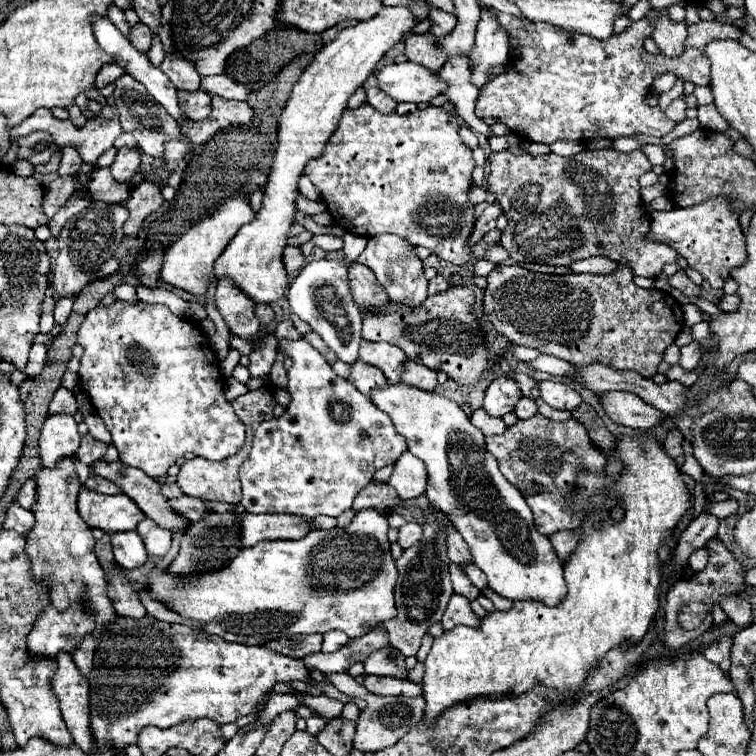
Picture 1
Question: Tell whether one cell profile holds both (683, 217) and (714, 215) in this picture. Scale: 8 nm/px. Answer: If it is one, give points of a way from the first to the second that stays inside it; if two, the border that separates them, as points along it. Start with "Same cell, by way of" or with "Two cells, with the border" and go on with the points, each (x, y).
Same cell, by way of (712, 215)

